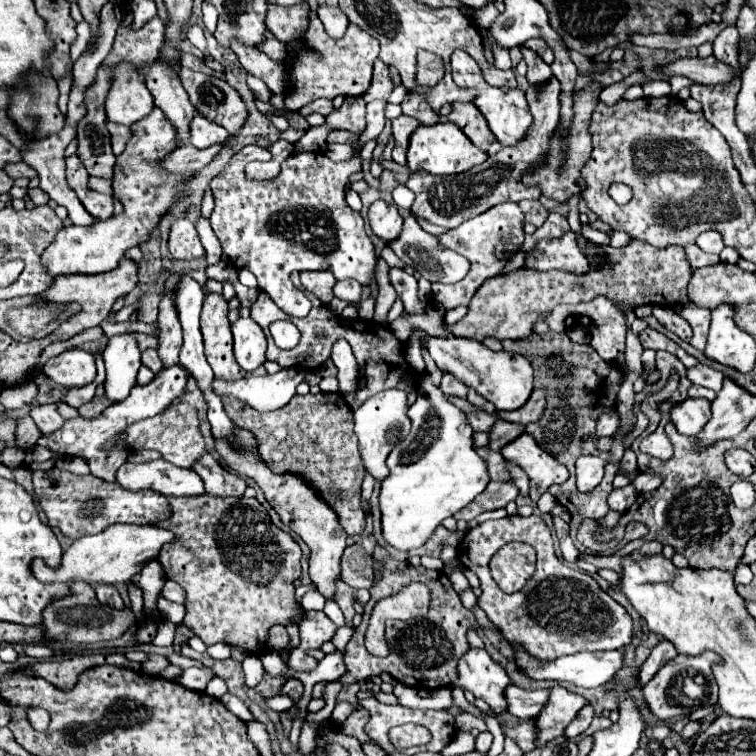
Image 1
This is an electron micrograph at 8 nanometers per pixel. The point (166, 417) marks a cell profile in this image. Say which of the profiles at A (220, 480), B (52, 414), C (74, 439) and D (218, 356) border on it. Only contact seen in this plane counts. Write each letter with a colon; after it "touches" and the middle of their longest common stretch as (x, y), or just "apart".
A: touches (199, 460)
B: apart
C: touches (136, 421)
D: apart

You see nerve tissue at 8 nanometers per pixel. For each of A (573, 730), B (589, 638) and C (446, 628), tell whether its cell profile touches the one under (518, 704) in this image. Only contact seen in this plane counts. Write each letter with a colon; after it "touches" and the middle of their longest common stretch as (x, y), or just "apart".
A: apart
B: apart
C: apart

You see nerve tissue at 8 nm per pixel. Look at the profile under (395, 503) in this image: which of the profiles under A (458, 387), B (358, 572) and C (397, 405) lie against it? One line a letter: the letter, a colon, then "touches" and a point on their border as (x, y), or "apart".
A: touches (443, 392)
B: apart
C: touches (398, 443)

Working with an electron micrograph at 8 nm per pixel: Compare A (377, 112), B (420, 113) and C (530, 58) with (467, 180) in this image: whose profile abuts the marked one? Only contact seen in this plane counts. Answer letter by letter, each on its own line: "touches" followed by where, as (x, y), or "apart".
A: apart
B: apart
C: touches (541, 86)

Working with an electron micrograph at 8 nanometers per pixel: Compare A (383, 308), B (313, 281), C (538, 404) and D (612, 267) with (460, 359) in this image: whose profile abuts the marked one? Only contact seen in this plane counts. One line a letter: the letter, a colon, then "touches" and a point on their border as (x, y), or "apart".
A: apart
B: apart
C: touches (520, 407)
D: touches (467, 338)

